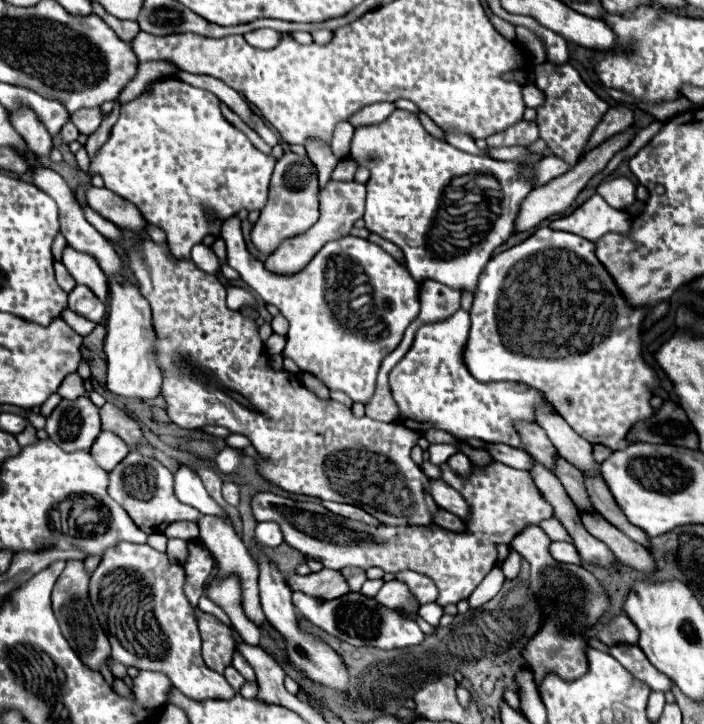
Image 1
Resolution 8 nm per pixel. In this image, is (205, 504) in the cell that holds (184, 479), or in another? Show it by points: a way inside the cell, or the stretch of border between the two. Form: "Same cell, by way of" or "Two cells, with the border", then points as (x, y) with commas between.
Same cell, by way of (192, 496)

